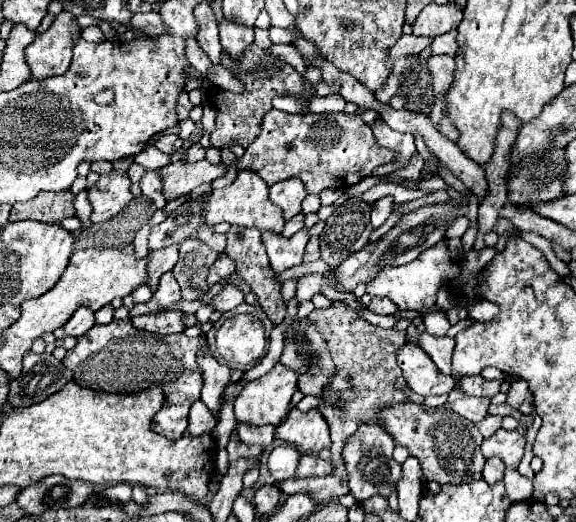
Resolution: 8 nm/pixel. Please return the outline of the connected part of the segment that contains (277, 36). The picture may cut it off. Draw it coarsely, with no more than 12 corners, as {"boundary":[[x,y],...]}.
{"boundary":[[270,27],[272,43],[292,43],[292,33]]}

